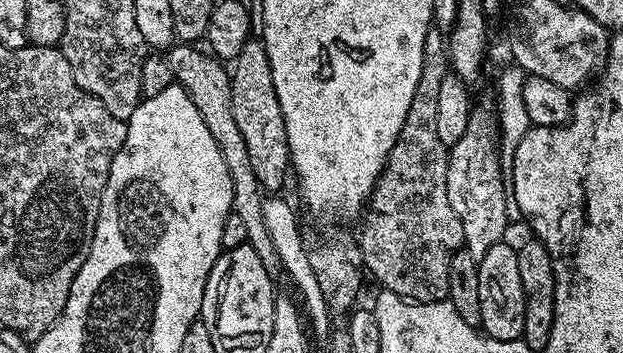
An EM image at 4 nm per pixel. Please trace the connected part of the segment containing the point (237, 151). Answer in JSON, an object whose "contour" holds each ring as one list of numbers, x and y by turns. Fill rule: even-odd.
{"contour":[[175,44,165,51,166,62,171,66,174,74,173,81,186,90,186,95,196,104,198,115,204,120,208,132,212,132,212,140,216,140,216,148,220,148,220,156,224,164,228,164,228,172,232,176,232,196,234,197,233,213,244,220,246,237,250,249,256,252,260,264,268,272,279,269,276,247,272,237,265,228,264,216,262,215,262,190,252,172,251,161,248,160,247,147,240,134,239,125,236,124,232,114,232,100,230,99,231,71,218,58,207,56,198,51,199,47,194,44]]}

